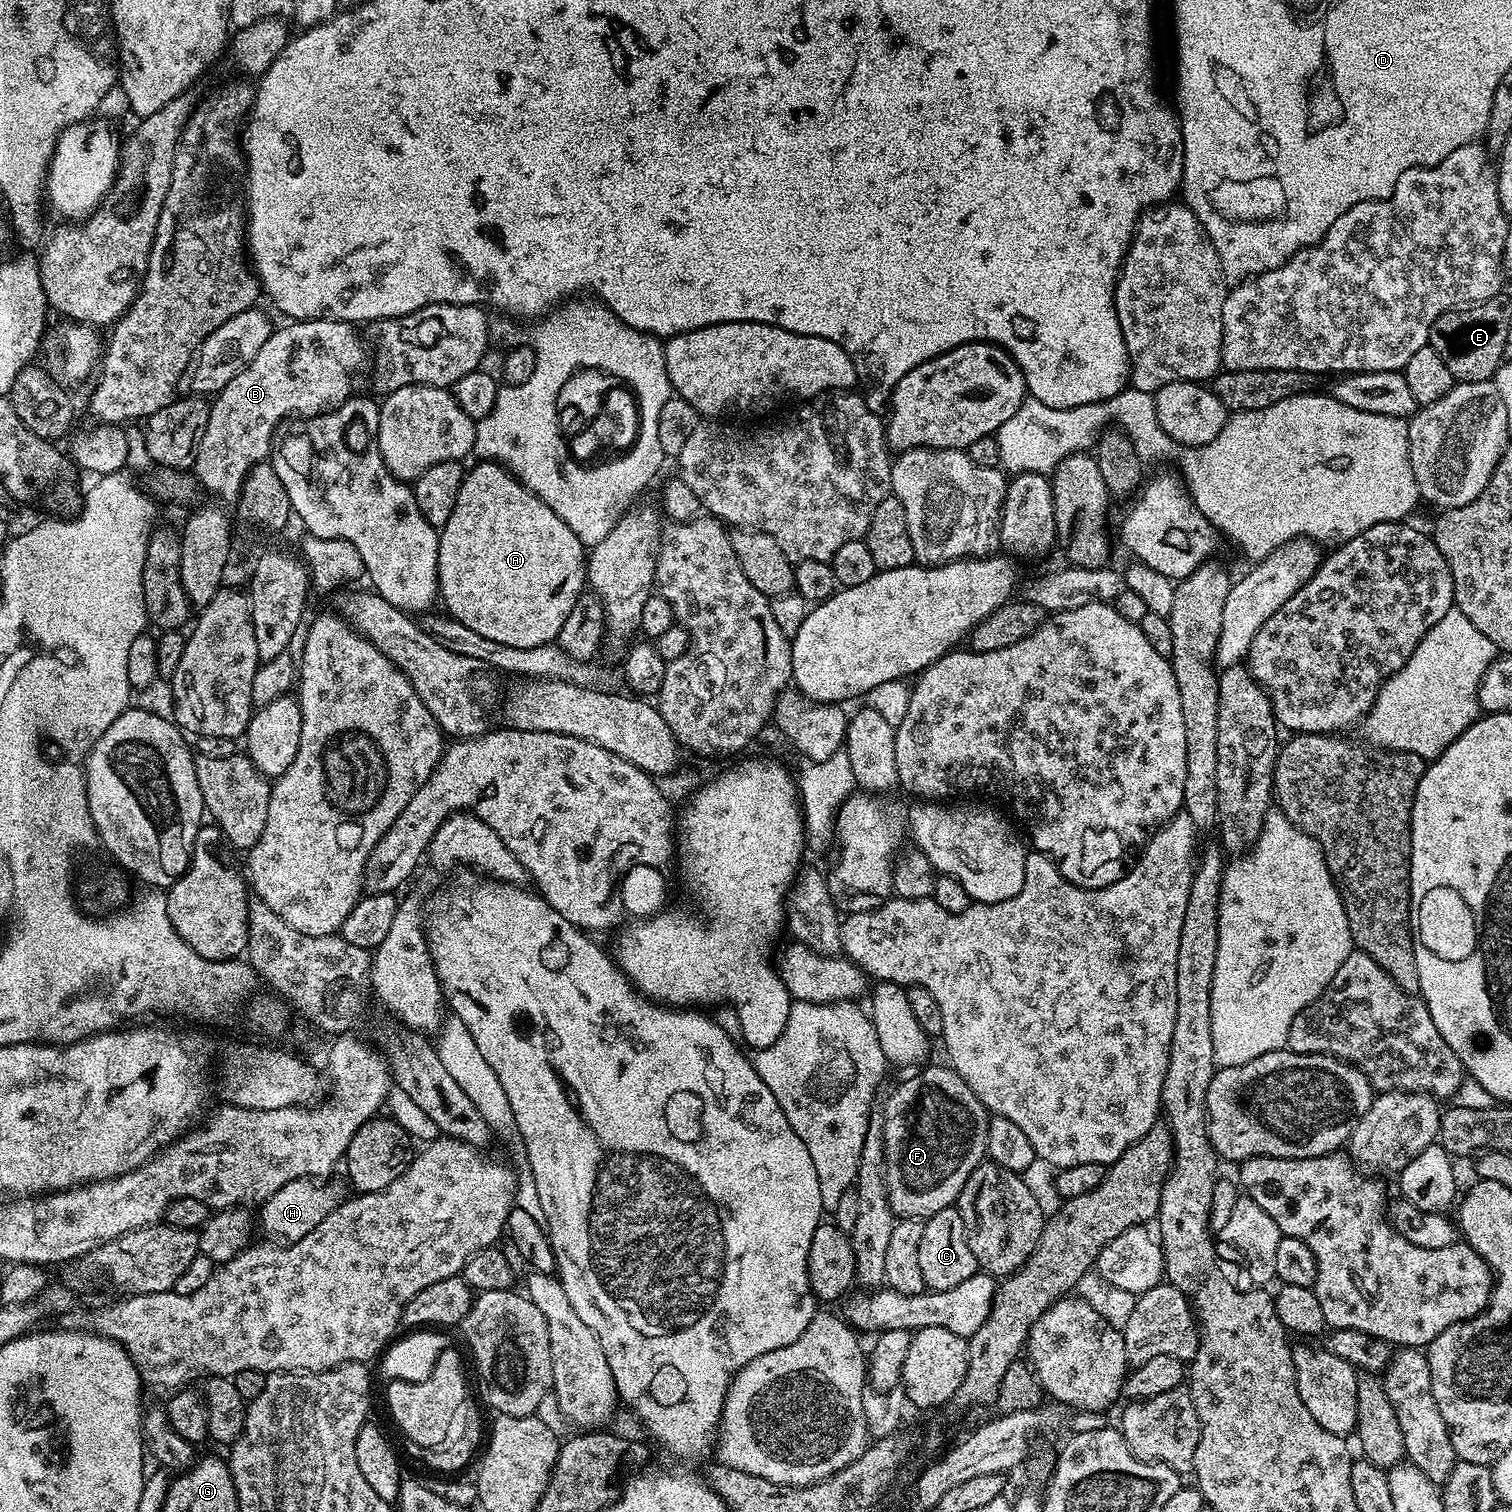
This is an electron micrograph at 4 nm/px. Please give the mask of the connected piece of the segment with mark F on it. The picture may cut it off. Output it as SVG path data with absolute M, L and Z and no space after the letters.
M950 1066L919 1069L917 1076L904 1080L884 1104L884 1185L897 1218L927 1218L938 1210L951 1208L960 1196L966 1178L985 1159L989 1117L984 1104Z

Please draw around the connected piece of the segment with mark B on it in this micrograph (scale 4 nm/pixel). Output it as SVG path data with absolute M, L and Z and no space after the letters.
M292 320L284 323L288 324L281 328L279 325L273 330L270 338L266 338L266 343L262 345L262 350L254 354L252 361L238 370L238 374L234 374L234 378L226 382L221 392L215 393L208 410L206 434L202 434L202 442L198 442L194 479L203 491L205 488L210 495L217 496L228 504L235 505L239 501L248 471L255 464L269 459L277 435L276 427L297 414L307 418L313 414L331 412L339 404L345 404L353 395L352 383L355 382L356 375L363 370L364 363L366 368L370 360L370 352L369 349L368 352L364 349L363 338L352 329L355 327L347 320Z

